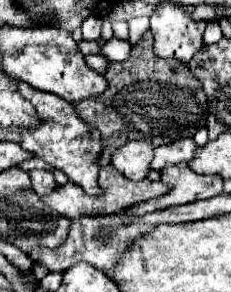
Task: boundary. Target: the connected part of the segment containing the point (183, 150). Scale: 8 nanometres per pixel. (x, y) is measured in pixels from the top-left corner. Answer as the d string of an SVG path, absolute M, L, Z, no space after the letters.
M182 138L178 142L172 142L170 146L158 146L154 150L152 168L162 170L166 164L178 164L178 162L190 162L194 158L194 152L198 150L198 144L194 138Z

